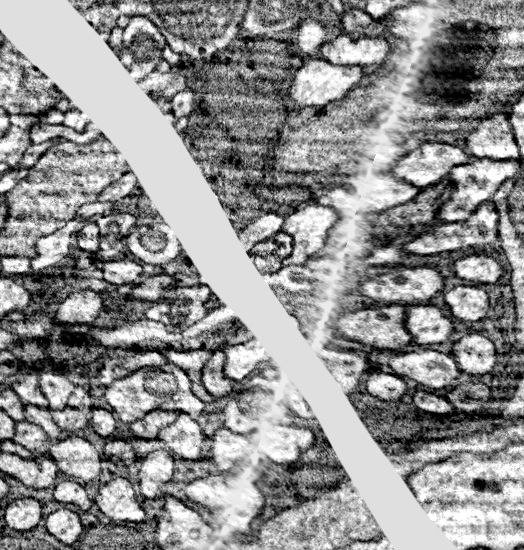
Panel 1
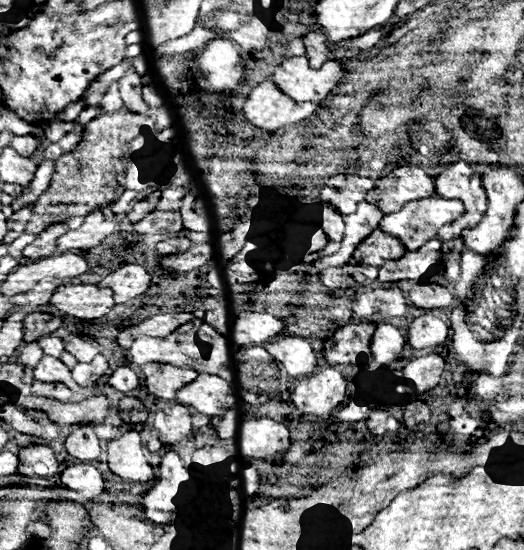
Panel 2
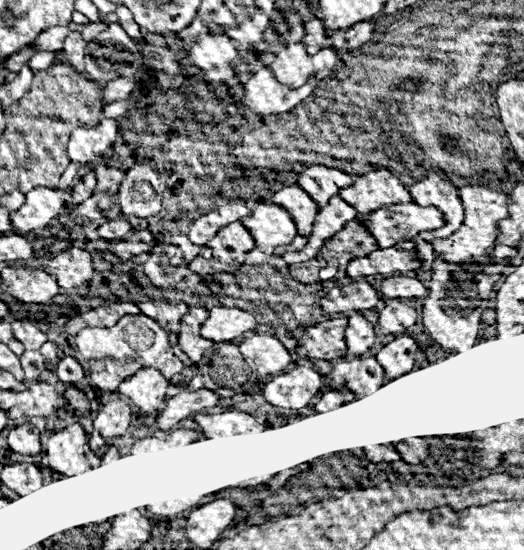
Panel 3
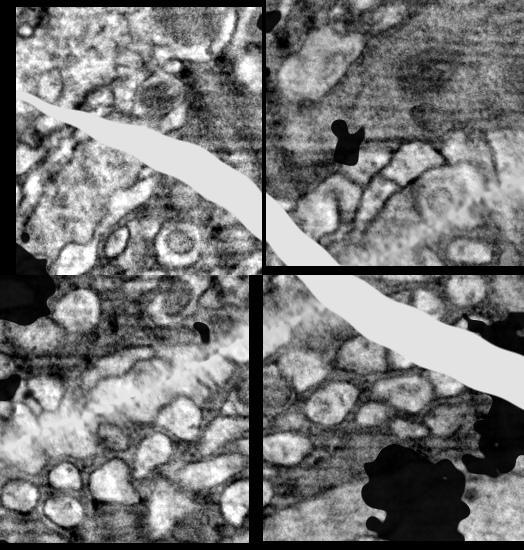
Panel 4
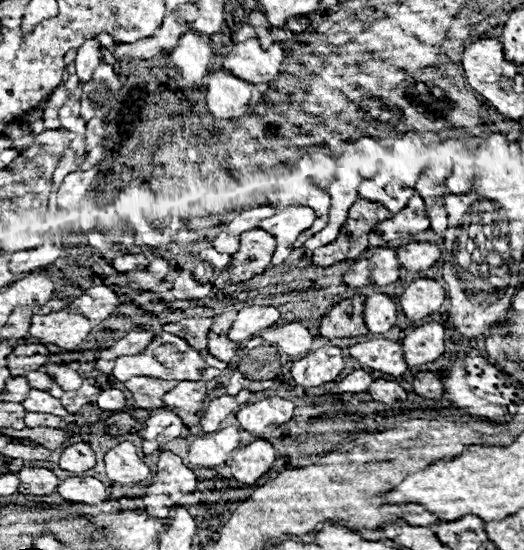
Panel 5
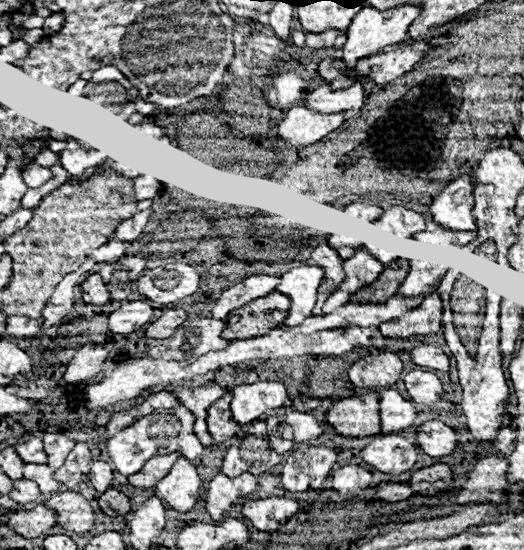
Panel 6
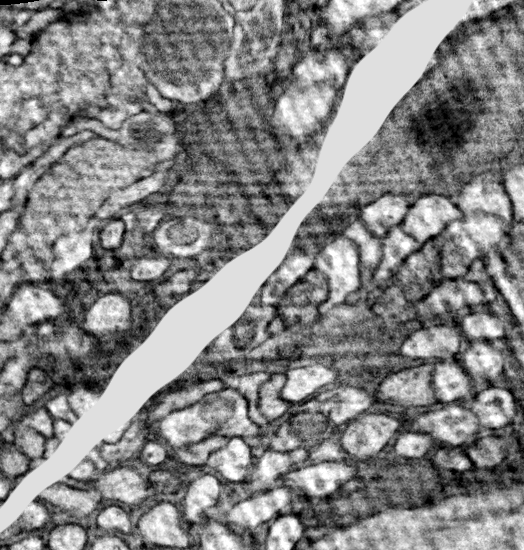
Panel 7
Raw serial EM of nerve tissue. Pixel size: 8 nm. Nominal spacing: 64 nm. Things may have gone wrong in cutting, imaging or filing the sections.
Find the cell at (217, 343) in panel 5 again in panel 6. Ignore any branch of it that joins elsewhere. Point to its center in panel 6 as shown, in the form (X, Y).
(221, 425)

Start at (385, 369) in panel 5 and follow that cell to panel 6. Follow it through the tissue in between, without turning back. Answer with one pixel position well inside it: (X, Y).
(395, 454)

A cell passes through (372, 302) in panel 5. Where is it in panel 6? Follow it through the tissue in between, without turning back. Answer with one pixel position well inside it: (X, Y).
(397, 414)

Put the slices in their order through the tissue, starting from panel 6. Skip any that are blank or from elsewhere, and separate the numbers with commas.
6, 1, 7, 4, 3, 2, 5

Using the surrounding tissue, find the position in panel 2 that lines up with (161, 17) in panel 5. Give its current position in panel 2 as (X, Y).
(195, 19)

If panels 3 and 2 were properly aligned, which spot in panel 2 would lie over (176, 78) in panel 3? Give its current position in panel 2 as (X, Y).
(182, 90)

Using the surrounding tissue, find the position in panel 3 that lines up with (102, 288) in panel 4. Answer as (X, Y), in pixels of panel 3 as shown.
(96, 247)

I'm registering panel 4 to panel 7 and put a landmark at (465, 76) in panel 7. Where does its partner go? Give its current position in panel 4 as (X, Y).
(446, 28)

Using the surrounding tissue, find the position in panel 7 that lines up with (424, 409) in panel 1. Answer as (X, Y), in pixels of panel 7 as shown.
(446, 464)

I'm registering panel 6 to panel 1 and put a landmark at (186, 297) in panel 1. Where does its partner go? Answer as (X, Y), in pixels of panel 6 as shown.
(199, 330)

